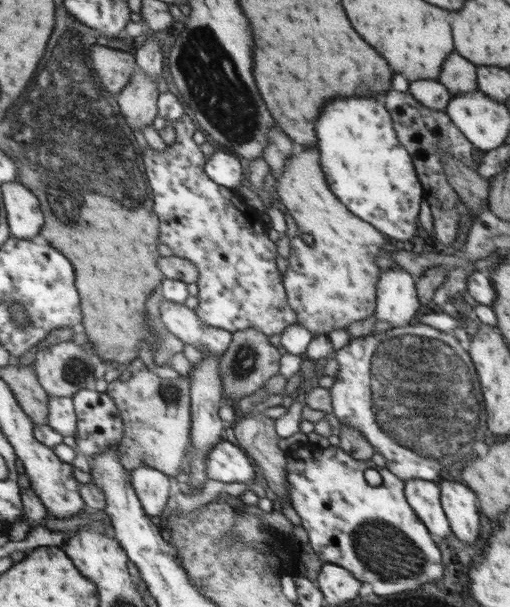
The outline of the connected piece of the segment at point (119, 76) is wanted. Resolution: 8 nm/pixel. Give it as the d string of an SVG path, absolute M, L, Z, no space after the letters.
M96 44L92 46L91 56L100 84L112 95L120 95L130 85L138 69L136 54L117 48Z

